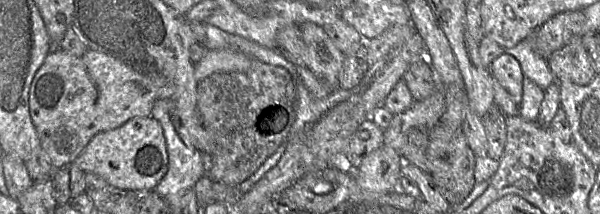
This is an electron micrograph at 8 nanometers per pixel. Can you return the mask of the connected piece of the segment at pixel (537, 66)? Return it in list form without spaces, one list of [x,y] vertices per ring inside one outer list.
[[[531,35],[512,48],[504,48],[504,53],[513,56],[520,64],[523,75],[545,90],[555,82],[548,60],[531,47]]]

